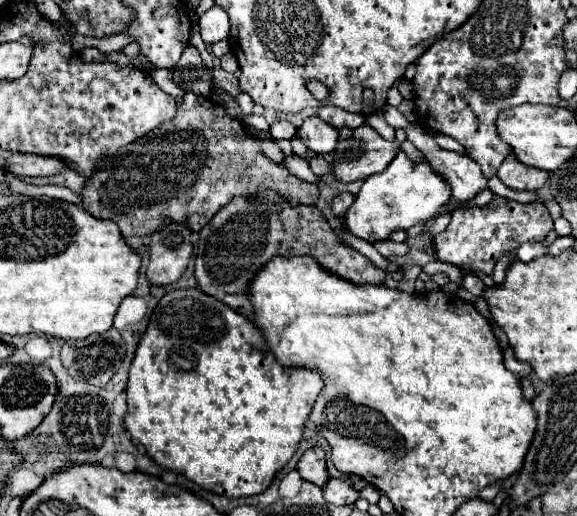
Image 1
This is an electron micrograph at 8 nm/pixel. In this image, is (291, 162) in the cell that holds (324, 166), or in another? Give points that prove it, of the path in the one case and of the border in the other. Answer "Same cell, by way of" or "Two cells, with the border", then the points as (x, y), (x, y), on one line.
Two cells, with the border (308, 162), (310, 169), (312, 169), (312, 171), (317, 176), (319, 176)

